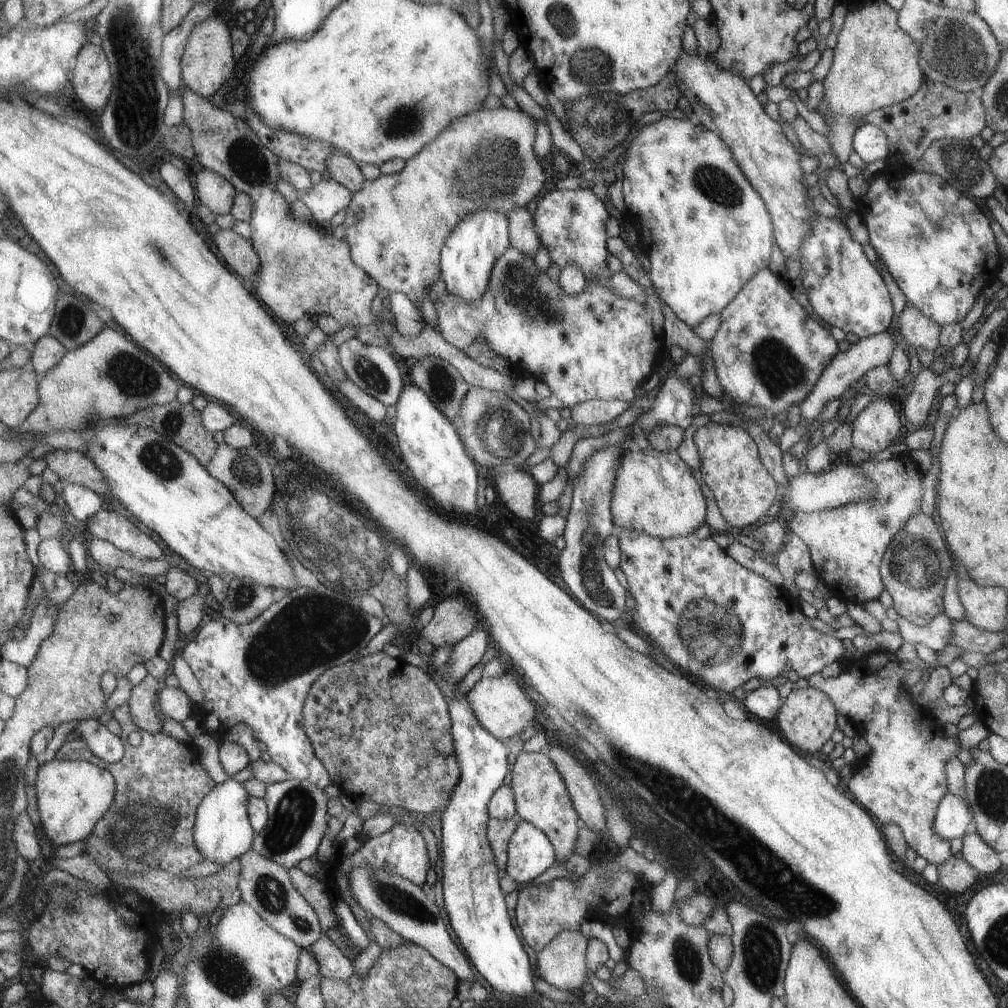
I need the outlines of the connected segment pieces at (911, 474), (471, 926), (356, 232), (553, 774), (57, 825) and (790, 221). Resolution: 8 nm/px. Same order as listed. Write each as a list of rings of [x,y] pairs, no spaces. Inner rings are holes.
[[[910,452],[880,462],[866,460],[858,468],[876,484],[876,496],[872,500],[850,502],[818,513],[795,513],[790,528],[808,546],[818,579],[832,597],[862,605],[862,602],[880,598],[884,590],[884,578],[880,578],[878,572],[880,560],[910,516],[920,514],[922,470]]]
[[[438,679],[438,684],[450,703],[454,748],[461,765],[461,780],[458,780],[442,816],[443,899],[450,924],[470,962],[493,990],[530,996],[536,992],[532,964],[510,922],[504,894],[500,890],[497,857],[488,836],[489,802],[498,788],[504,785],[504,778],[508,778],[506,758],[510,752],[482,726],[466,695],[458,694],[460,682],[452,684]]]
[[[502,106],[497,109],[478,109],[470,112],[470,114],[466,114],[466,116],[460,116],[456,120],[452,120],[438,134],[437,138],[434,138],[432,142],[428,142],[426,147],[422,148],[420,152],[416,152],[412,158],[406,160],[403,171],[395,174],[381,173],[376,180],[365,180],[362,188],[358,192],[353,193],[349,205],[346,207],[346,219],[343,226],[344,230],[346,230],[345,239],[349,241],[349,245],[352,248],[354,264],[357,264],[358,268],[363,268],[370,278],[374,278],[380,288],[386,288],[391,293],[404,293],[412,302],[422,303],[424,290],[427,288],[430,290],[434,281],[441,274],[441,252],[442,248],[445,247],[446,238],[450,236],[450,232],[454,232],[456,224],[468,212],[476,212],[476,210],[502,210],[504,214],[509,215],[514,208],[522,208],[522,206],[526,208],[536,196],[541,194],[540,192],[542,192],[542,186],[544,186],[546,178],[544,178],[544,168],[540,166],[538,156],[534,154],[534,140],[536,140],[536,122],[522,109],[513,110]],[[359,210],[362,210],[364,213],[362,219],[358,219],[356,216]]]
[[[545,750],[540,752],[522,751],[513,759],[509,783],[513,790],[517,815],[521,820],[534,824],[552,840],[558,854],[558,865],[562,865],[574,852],[574,844],[578,840],[578,811],[574,808],[573,797],[565,779],[558,772],[557,765],[547,755]]]
[[[55,758],[42,766],[37,782],[42,820],[53,841],[52,848],[90,838],[118,796],[116,775],[88,760]]]
[[[682,49],[682,56],[678,56],[672,71],[676,74],[682,96],[686,96],[691,110],[700,116],[701,124],[717,133],[730,146],[734,160],[762,196],[773,217],[775,242],[784,256],[798,259],[802,236],[810,232],[808,220],[816,214],[810,210],[814,200],[808,194],[808,186],[802,182],[804,172],[796,164],[798,152],[784,136],[780,122],[774,122],[764,112],[744,78],[732,70],[720,68],[711,56],[702,58],[700,53],[692,54]]]

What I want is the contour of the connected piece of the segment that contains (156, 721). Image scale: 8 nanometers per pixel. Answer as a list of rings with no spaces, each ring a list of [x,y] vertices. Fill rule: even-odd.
[[[150,674],[138,686],[133,687],[127,703],[130,707],[130,716],[138,728],[148,732],[162,730],[163,719],[155,708],[161,687],[162,683]]]

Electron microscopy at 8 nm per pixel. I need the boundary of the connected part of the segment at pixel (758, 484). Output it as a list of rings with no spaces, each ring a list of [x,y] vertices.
[[[710,421],[696,430],[693,436],[701,461],[702,480],[712,490],[721,514],[731,527],[751,529],[763,520],[774,504],[778,484],[766,470],[759,448],[750,433],[741,426],[721,425]]]

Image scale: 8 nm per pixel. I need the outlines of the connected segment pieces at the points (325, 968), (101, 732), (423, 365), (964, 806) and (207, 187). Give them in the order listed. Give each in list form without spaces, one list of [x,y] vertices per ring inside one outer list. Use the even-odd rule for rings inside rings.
[[[327,934],[320,935],[320,938],[308,947],[308,950],[314,954],[312,958],[320,966],[321,977],[344,982],[355,973],[352,967],[353,962],[344,956]]]
[[[86,719],[80,721],[75,730],[78,731],[78,738],[88,740],[90,748],[106,762],[117,763],[122,760],[125,748],[121,736],[116,736],[107,725],[100,720]]]
[[[423,356],[414,362],[410,376],[448,420],[457,422],[462,400],[471,386],[452,364],[443,358]]]
[[[947,791],[937,808],[934,830],[944,840],[951,841],[958,837],[962,839],[973,828],[973,818],[974,812],[965,796],[957,796]]]
[[[202,167],[196,176],[196,194],[198,203],[208,206],[214,214],[230,214],[236,202],[237,188],[220,174]]]

